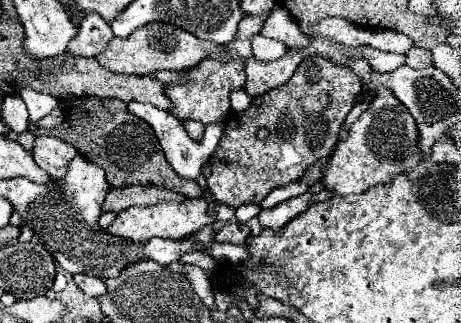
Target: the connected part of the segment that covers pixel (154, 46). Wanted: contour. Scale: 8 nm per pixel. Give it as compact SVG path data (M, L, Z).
M150 22L142 28L136 28L128 38L112 38L102 54L98 54L98 62L110 72L122 74L150 74L154 70L188 70L196 66L204 58L220 58L220 46L200 40L190 32L176 28L168 22Z

